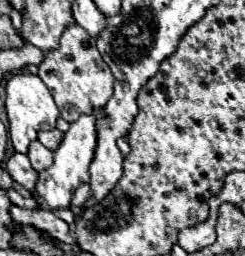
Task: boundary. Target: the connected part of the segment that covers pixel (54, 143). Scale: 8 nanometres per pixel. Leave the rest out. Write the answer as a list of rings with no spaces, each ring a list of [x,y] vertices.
[[[52,129],[52,131],[40,131],[38,141],[40,141],[44,147],[48,147],[50,151],[54,151],[54,149],[58,147],[58,143],[62,141],[62,133],[60,133],[58,129]]]

